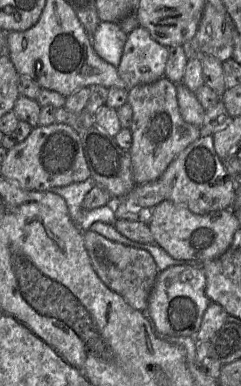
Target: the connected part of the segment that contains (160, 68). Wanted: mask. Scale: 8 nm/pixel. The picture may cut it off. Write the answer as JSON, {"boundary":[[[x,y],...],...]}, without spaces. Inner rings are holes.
{"boundary":[[[138,26],[127,35],[122,57],[117,66],[120,77],[127,84],[127,89],[137,85],[146,85],[165,76],[169,49],[156,42],[144,27]]]}

